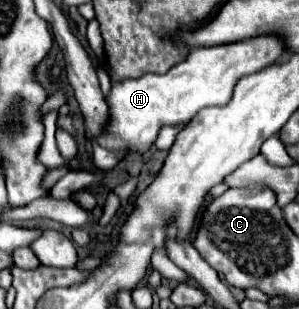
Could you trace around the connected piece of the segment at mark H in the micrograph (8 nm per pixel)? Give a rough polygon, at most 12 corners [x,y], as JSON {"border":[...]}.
{"border":[[266,35],[112,79],[102,147],[144,155],[162,127],[226,105],[272,65]]}

